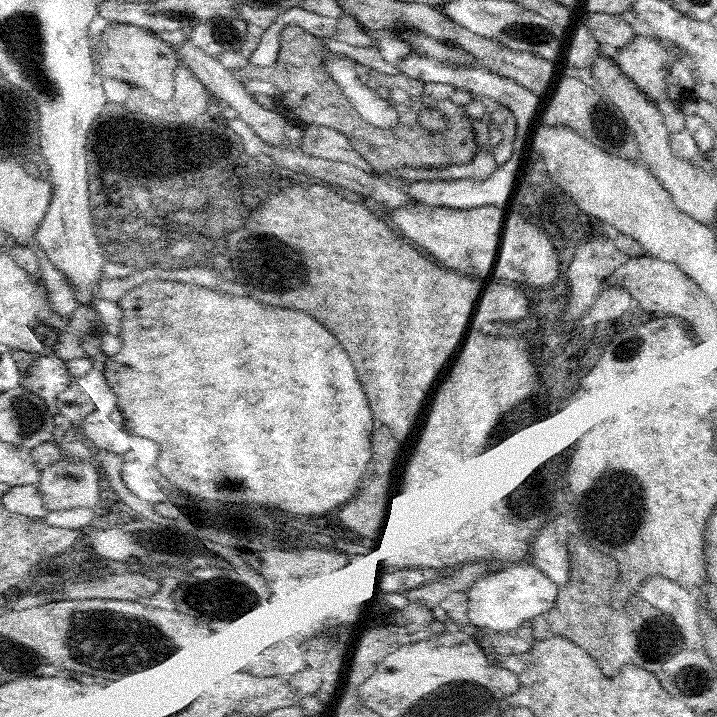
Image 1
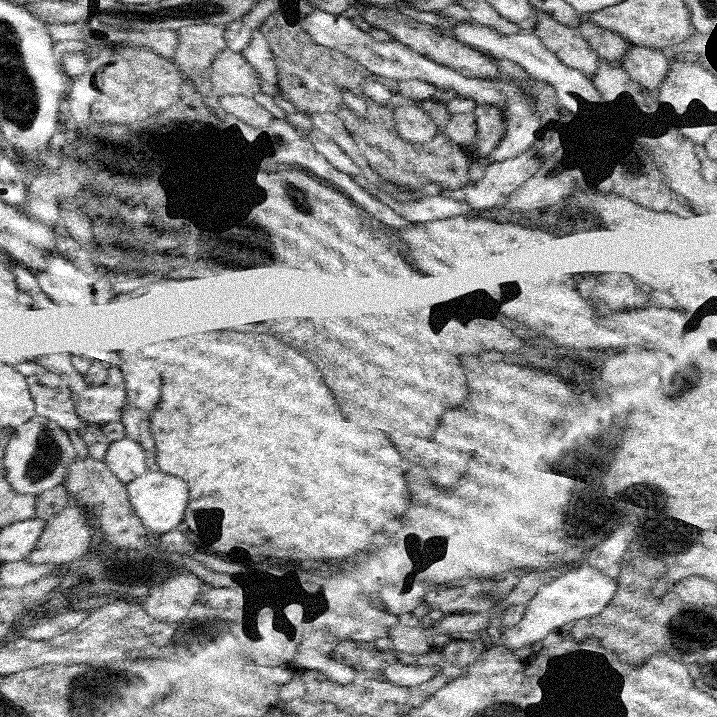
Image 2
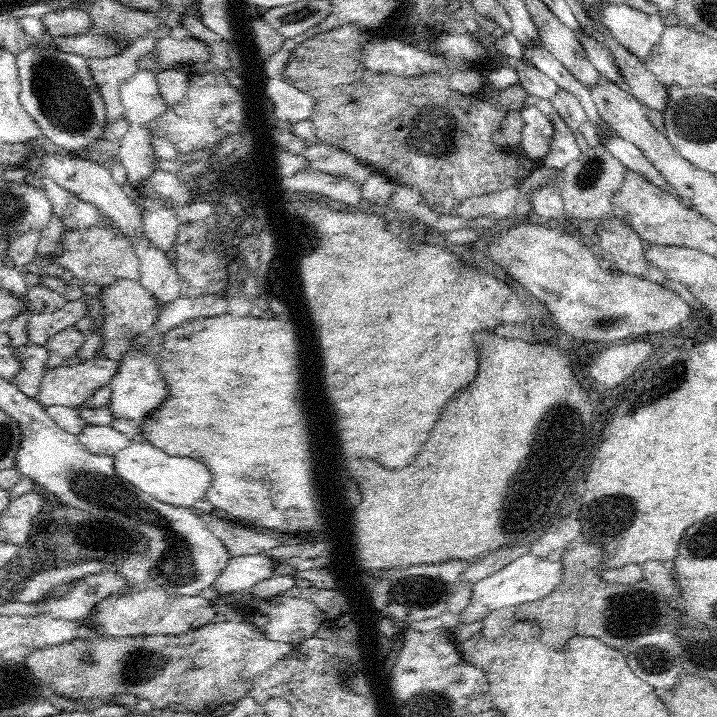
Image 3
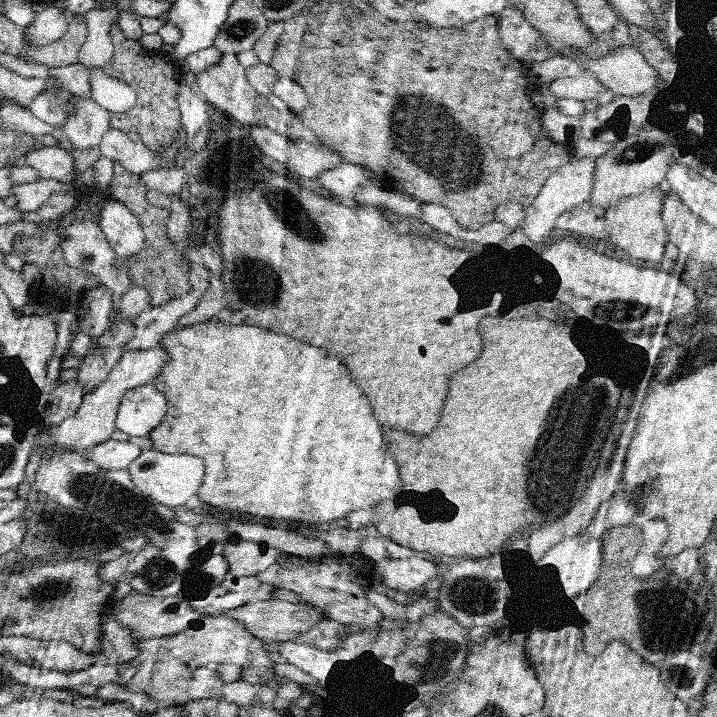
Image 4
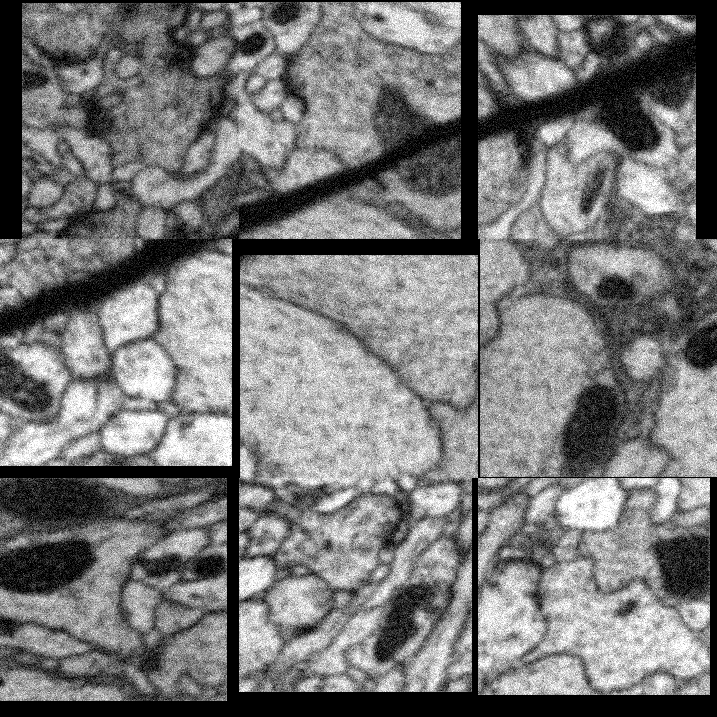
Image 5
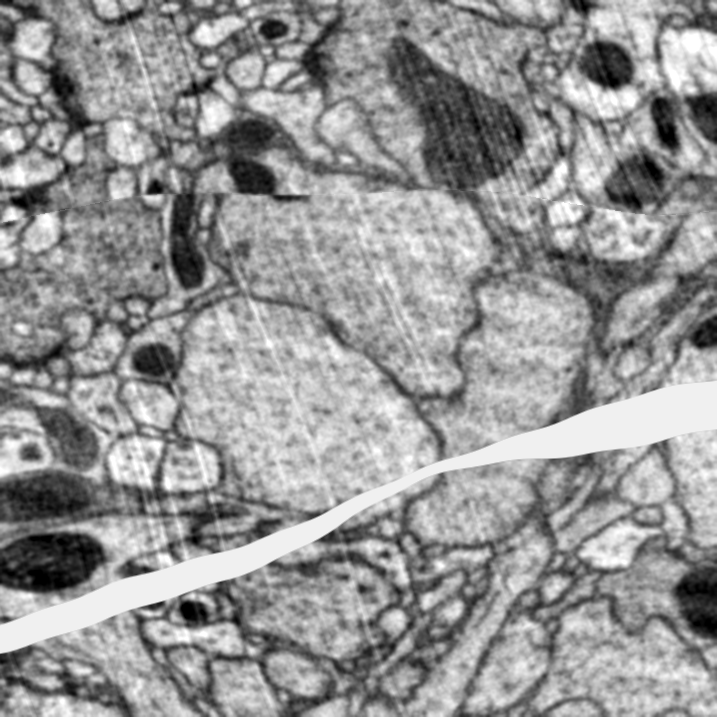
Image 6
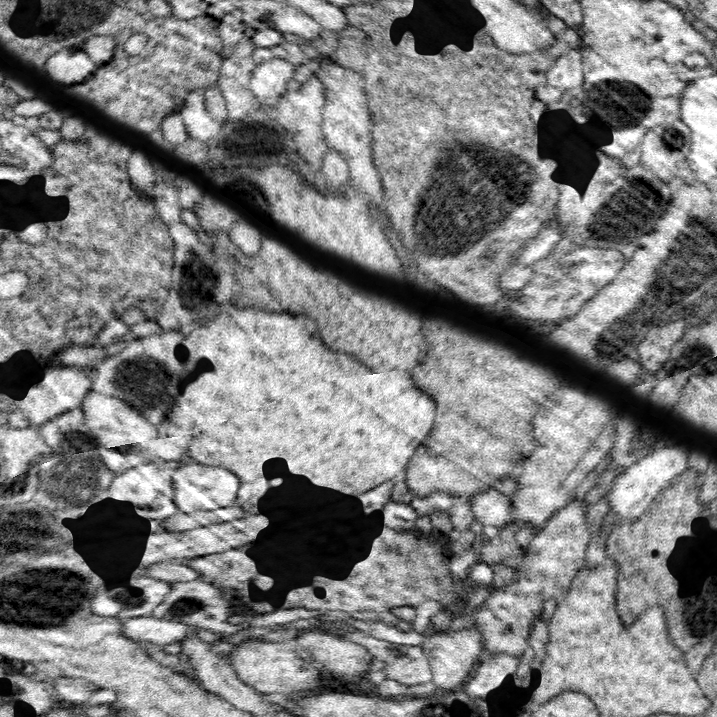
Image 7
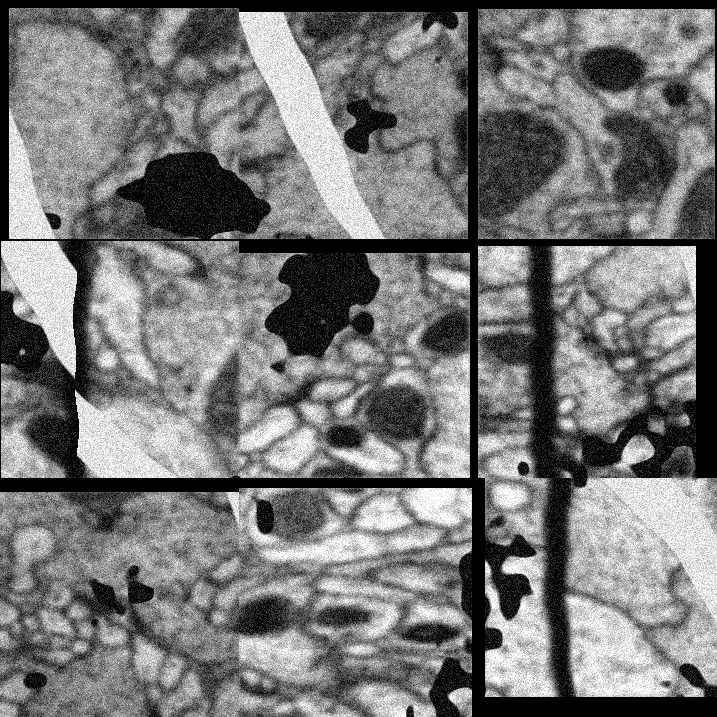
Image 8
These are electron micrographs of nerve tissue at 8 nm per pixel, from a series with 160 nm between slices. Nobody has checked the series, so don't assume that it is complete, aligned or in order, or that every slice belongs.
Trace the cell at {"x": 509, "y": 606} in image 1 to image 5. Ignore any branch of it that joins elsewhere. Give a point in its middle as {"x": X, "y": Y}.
{"x": 596, "y": 506}

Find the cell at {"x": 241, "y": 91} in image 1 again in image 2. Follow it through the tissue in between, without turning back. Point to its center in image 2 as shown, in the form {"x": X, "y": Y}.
{"x": 243, "y": 107}

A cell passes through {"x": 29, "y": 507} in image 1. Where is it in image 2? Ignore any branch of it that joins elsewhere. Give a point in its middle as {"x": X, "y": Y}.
{"x": 18, "y": 541}

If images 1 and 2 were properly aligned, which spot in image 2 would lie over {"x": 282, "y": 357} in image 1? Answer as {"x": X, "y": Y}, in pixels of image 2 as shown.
{"x": 255, "y": 387}

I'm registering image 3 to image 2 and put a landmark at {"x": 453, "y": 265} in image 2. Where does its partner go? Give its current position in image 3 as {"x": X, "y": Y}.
{"x": 495, "y": 266}

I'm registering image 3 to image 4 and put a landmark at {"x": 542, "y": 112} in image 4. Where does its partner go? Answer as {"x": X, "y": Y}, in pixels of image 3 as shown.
{"x": 533, "y": 111}

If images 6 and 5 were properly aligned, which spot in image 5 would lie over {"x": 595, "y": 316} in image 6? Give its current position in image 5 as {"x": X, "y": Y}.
{"x": 595, "y": 320}

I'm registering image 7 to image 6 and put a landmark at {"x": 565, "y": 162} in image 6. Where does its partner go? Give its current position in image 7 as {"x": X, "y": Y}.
{"x": 555, "y": 208}

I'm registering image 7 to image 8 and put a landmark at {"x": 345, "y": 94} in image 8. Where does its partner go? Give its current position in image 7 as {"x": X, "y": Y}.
{"x": 589, "y": 541}

